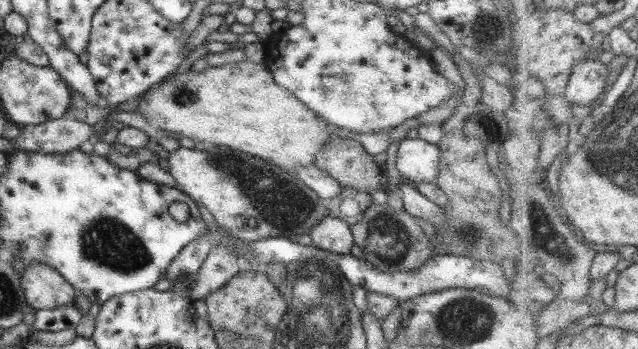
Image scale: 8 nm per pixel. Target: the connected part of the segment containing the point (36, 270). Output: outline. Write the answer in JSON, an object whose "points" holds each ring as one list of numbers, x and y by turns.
{"points":[[32,264,20,275,24,302,31,308,49,309,73,304,74,288,47,264]]}

